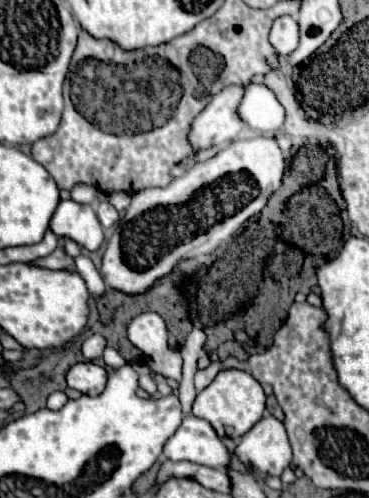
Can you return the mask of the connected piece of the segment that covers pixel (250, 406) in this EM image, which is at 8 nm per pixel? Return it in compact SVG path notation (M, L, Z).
M222 368L216 374L216 378L212 380L212 384L206 386L196 396L192 412L194 412L194 416L208 420L218 436L228 436L228 438L236 440L236 438L244 436L262 418L264 404L266 404L266 394L264 394L260 382L252 378L252 374L248 374L244 370L236 370L236 368Z

